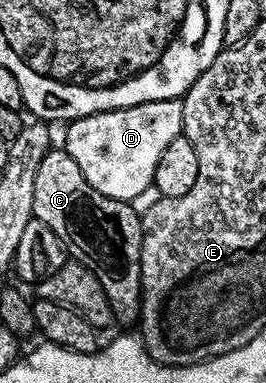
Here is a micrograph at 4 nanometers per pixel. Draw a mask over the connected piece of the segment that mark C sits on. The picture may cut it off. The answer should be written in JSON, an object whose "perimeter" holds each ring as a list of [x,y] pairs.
{"perimeter":[[[50,147],[47,155],[43,155],[43,163],[39,163],[39,171],[35,171],[35,203],[33,204],[33,215],[36,220],[47,223],[47,227],[51,227],[51,231],[55,231],[55,235],[59,235],[59,239],[63,243],[66,254],[72,260],[83,263],[83,267],[87,267],[95,275],[95,279],[99,279],[103,291],[107,294],[107,299],[113,308],[114,318],[118,322],[129,325],[138,320],[141,315],[141,219],[142,214],[133,210],[134,206],[128,201],[120,201],[119,199],[111,199],[107,195],[103,195],[99,191],[95,191],[95,187],[91,187],[91,183],[87,183],[87,179],[83,179],[83,171],[79,171],[79,163],[75,163],[75,159],[71,159],[71,155],[63,147]]]}

